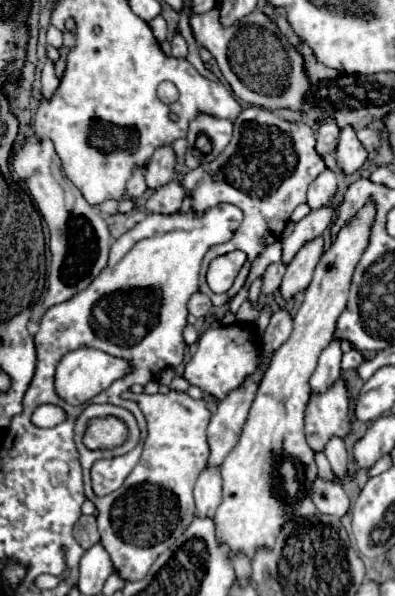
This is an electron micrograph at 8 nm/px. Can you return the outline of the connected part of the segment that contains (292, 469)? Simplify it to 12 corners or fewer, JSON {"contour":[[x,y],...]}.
{"contour":[[376,204],[340,228],[220,468],[216,538],[274,548],[316,514],[308,380]]}

